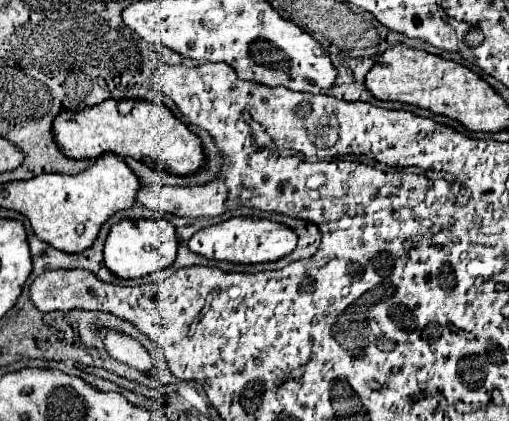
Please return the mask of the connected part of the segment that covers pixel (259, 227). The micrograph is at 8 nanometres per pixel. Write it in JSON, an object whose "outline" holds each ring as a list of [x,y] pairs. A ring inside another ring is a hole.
{"outline":[[[235,216],[225,222],[201,228],[189,240],[191,252],[197,252],[211,260],[227,260],[235,264],[271,262],[291,254],[295,244],[297,244],[297,234],[289,226],[263,218],[251,218],[251,216]]]}

